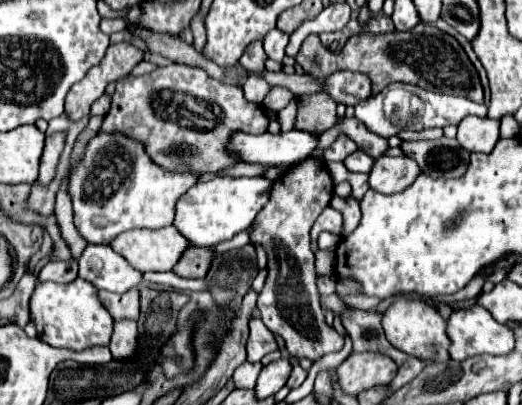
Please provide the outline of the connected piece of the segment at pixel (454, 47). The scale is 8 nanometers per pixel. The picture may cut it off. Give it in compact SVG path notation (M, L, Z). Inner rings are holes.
M418 23L412 31L390 31L382 35L356 33L346 41L346 45L338 53L328 51L320 43L318 35L310 35L310 39L302 43L296 55L296 63L304 69L304 73L314 73L318 81L326 81L334 71L340 69L366 73L372 81L372 95L378 95L386 85L400 81L414 83L424 89L440 89L452 95L476 95L476 103L484 103L478 73L470 63L468 55L464 57L464 49L460 47L460 43L448 33L428 23Z

